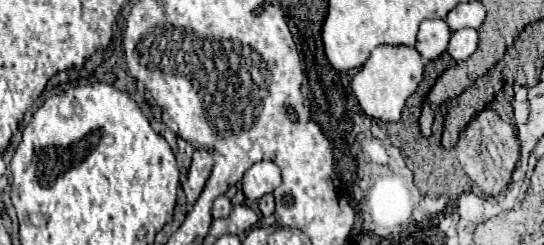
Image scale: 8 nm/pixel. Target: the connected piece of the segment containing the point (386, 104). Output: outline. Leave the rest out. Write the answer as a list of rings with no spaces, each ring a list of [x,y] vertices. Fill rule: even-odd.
[[[378,46],[372,50],[368,62],[352,78],[352,92],[358,98],[360,108],[382,122],[398,122],[404,102],[418,88],[424,74],[422,56],[410,46]]]

